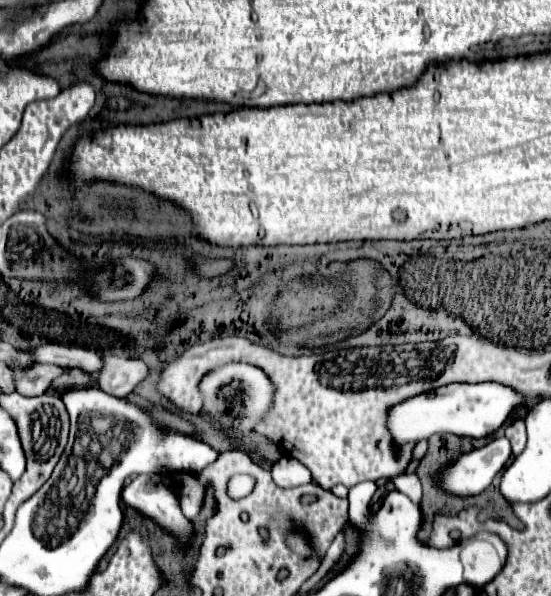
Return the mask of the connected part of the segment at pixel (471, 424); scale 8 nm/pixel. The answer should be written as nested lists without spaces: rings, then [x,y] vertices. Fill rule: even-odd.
[[[446,385],[434,389],[432,393],[422,393],[420,397],[412,397],[396,405],[396,409],[392,409],[392,413],[388,415],[388,429],[392,429],[392,437],[396,437],[396,441],[400,443],[422,441],[440,431],[482,439],[486,435],[492,435],[520,405],[524,405],[524,399],[504,385]]]

